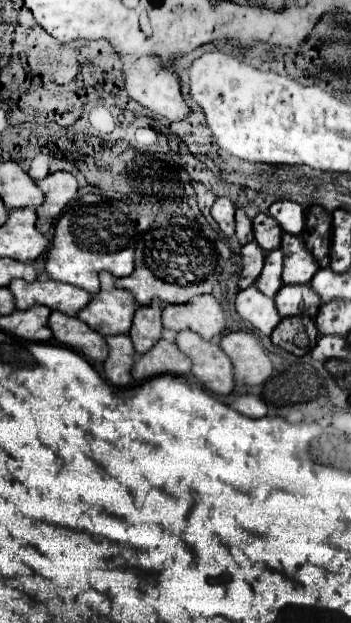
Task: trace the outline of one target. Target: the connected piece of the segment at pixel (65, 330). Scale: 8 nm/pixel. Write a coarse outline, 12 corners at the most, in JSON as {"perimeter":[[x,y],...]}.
{"perimeter":[[50,313],[58,343],[106,361],[106,339],[78,317]]}

